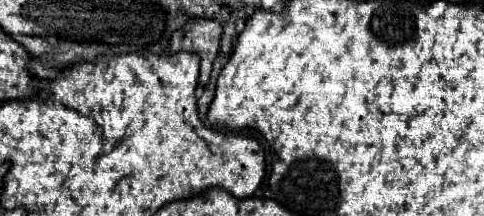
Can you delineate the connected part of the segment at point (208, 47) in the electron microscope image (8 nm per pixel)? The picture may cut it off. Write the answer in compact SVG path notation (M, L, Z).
M192 20L180 32L176 32L170 42L170 54L190 50L202 56L202 62L200 62L202 86L206 86L210 80L212 62L220 46L220 34L222 34L222 26L216 20Z

